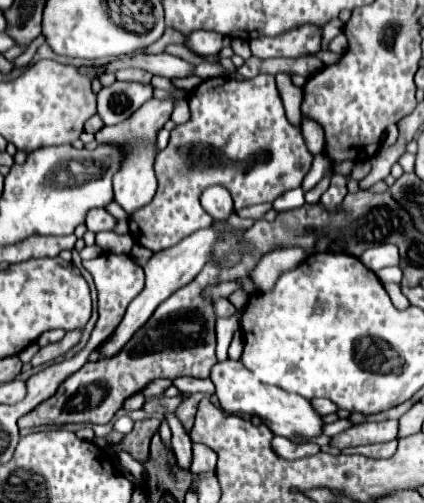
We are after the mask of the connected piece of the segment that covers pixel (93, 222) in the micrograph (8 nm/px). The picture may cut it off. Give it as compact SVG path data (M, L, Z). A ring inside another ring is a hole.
M93 208L87 212L87 228L91 232L101 232L101 230L113 230L115 226L115 218L111 214L107 214L105 208Z

